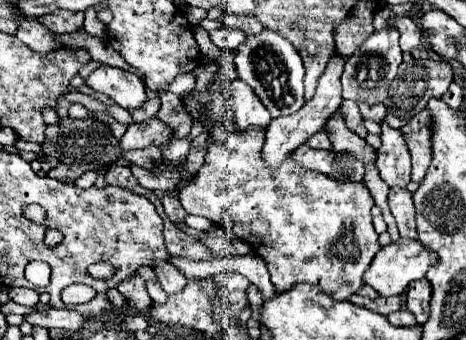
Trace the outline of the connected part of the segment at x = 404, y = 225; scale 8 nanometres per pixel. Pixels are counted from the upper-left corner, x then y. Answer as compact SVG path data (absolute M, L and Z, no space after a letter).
M391 188L389 196L389 210L393 214L393 218L397 220L399 226L399 234L401 238L409 238L409 240L417 240L417 232L415 232L415 206L413 206L413 198L411 192L405 188Z

